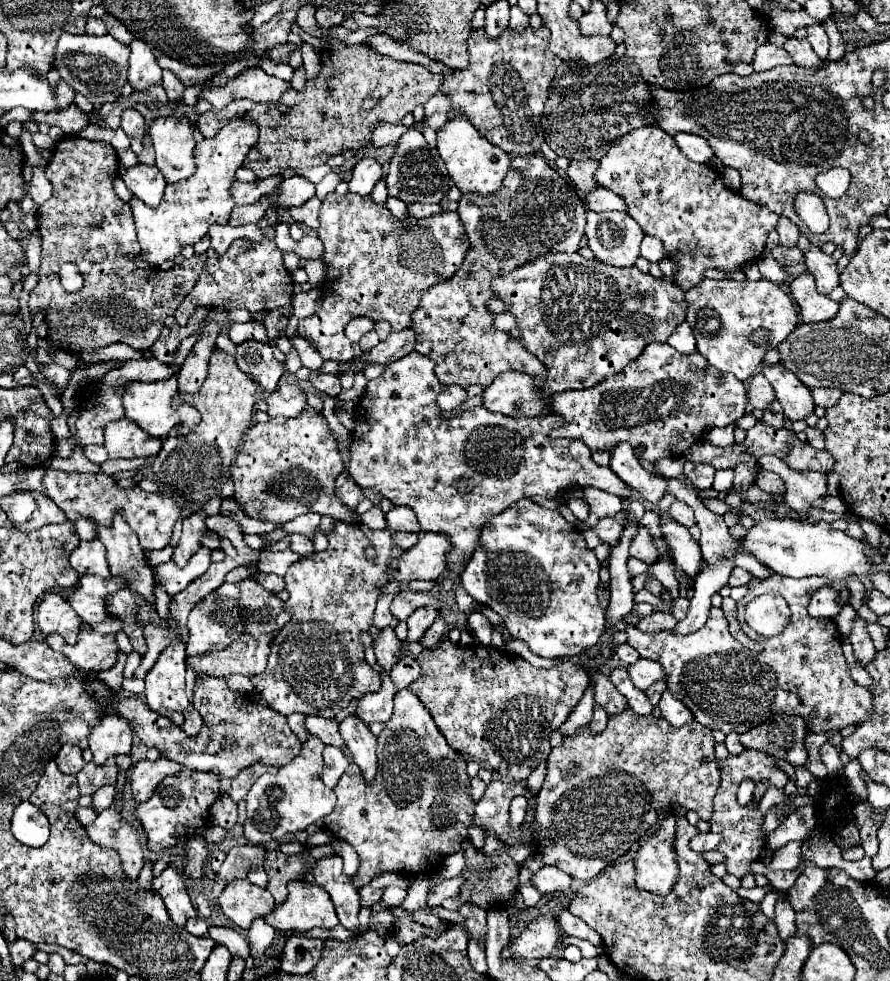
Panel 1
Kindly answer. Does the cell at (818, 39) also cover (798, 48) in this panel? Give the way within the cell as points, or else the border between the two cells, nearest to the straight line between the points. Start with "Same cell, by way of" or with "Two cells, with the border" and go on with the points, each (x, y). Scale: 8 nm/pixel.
Two cells, with the border (805, 38), (810, 42), (810, 45), (812, 46), (812, 49), (814, 49), (814, 51), (816, 52), (816, 55), (818, 55), (820, 59), (825, 60)

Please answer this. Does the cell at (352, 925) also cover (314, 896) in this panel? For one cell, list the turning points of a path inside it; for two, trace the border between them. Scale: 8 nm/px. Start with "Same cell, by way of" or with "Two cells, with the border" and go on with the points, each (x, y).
Two cells, with the border (304, 879), (308, 883), (318, 885), (318, 887), (327, 891), (334, 904), (339, 923)

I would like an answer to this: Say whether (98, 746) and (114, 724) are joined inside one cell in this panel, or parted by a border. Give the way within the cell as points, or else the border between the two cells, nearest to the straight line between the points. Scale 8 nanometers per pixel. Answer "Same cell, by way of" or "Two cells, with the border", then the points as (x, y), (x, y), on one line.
Same cell, by way of (99, 743)

